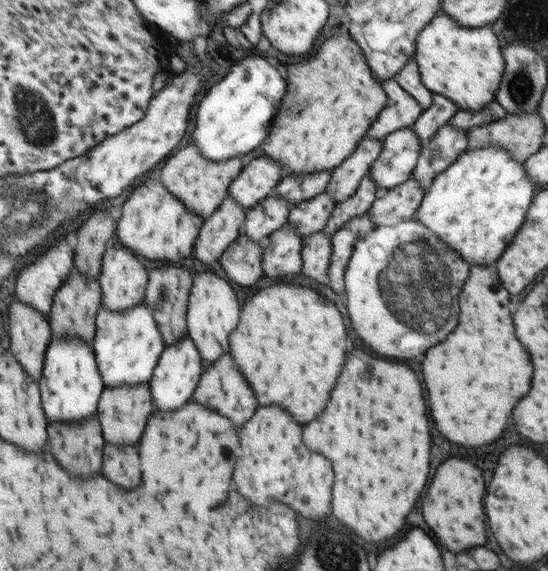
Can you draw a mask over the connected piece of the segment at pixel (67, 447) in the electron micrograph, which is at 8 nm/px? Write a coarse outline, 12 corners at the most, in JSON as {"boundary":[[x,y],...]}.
{"boundary":[[98,415],[53,422],[53,453],[77,477],[103,469],[109,444]]}

